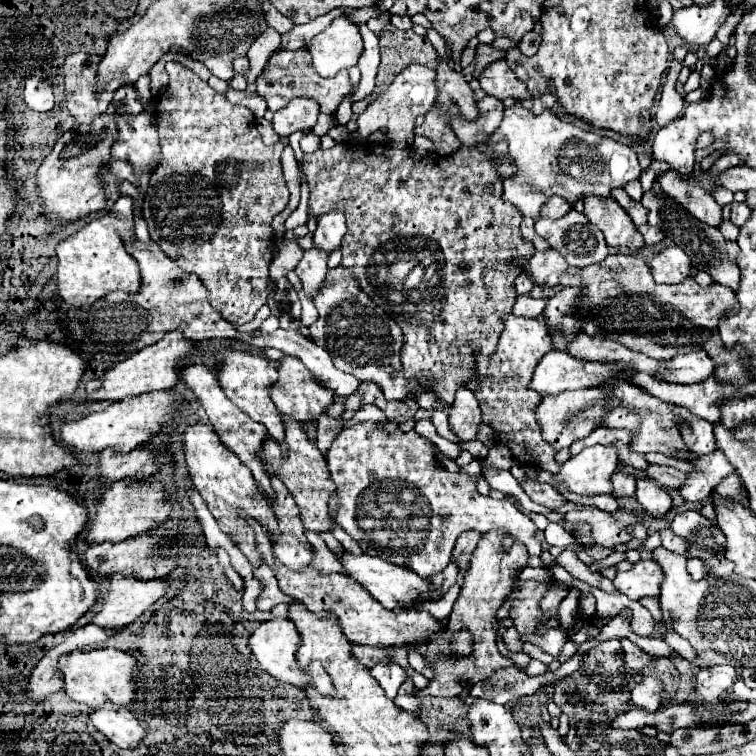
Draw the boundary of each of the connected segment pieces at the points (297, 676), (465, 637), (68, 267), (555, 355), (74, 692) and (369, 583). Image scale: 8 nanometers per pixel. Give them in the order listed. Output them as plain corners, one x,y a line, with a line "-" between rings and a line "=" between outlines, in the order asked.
274,618
274,620
266,620
266,622
260,622
258,628
248,636
248,648
252,650
252,654
256,656
258,664
262,670
266,670
270,676
274,676
276,680
282,680
282,682
290,682
298,688
304,688
308,682
312,682
320,694
334,694
334,688
332,688
332,682
330,682
330,676
326,674
322,664
318,661
313,662
307,672
302,672
296,664
296,650
300,646
300,638
296,634
296,626
288,620
288,618
=
458,632
458,636
454,636
454,638
450,638
450,640
452,640
452,650
454,650
454,654
458,654
458,656
470,654
470,650
472,650
472,638
470,638
470,634
=
120,196
110,212
102,218
92,220
82,230
62,240
56,246
58,258
58,294
70,306
90,306
94,300
102,298
112,290
138,292
140,270
136,260
124,250
124,240
134,238
134,210
132,198
=
552,350
544,354
542,360
536,364
528,388
538,392
540,396
560,394
566,390
600,386
604,380
610,380
618,372
618,366
602,366
602,362
584,362
576,360
568,352
=
98,648
90,652
74,650
70,654
60,656
58,670
64,676
64,692
74,702
98,708
104,700
112,700
116,706
126,706
134,698
134,662
136,660
128,652
116,648
=
348,550
334,554
336,560
344,566
346,576
352,578
354,582
358,582
364,590
368,590
368,594
378,600
384,608
408,608
412,602
418,600
430,600
430,598
438,598
438,592
430,586
428,580
420,578
418,574
414,574
412,570
406,570
402,566
394,566
378,556
370,556
370,554
352,554

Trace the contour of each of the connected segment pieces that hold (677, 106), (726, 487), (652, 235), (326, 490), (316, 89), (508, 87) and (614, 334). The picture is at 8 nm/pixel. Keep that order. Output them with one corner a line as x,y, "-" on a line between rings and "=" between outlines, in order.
672,60
670,70
668,70
668,76
666,76
666,82
662,86
662,92
660,92
660,100
654,106
654,114
652,114
652,120
658,126
666,126
674,118
678,118
680,112
682,112
682,108
684,108
684,98
674,88
676,86
676,80
678,80
680,68
682,68
682,62
=
735,472
728,475
716,486
715,490
721,496
734,498
742,491
740,477
=
642,224
642,226
638,226
638,232
644,236
644,242
646,242
648,246
658,244
658,242
664,238
664,234
662,234
662,230
658,230
658,226
=
292,418
284,420
284,430
286,430
284,442
288,446
286,454
282,454
282,446
274,438
264,440
262,452
264,452
264,458
270,466
270,472
276,474
284,482
284,486
290,490
290,494
294,496
294,502
300,508
302,524
306,530
312,530
312,532
330,530
334,524
332,524
332,518
328,512
328,498
330,498
330,494
334,494
336,486
330,480
324,454
318,450
316,442
308,438
304,426
298,420
292,420
=
282,50
282,52
276,52
270,58
270,62
268,62
266,72
258,78
256,86
258,86
256,92
266,100
268,110
272,110
272,112
284,108
292,98
302,96
302,98
316,100
320,104
320,110
324,114
334,114
336,108
338,108
338,104
340,104
340,100
344,96
352,94
352,86
350,86
346,70
338,72
334,78
322,78
310,66
310,56
306,54
306,50
296,50
296,52
=
496,60
496,62
488,64
482,70
478,82
480,82
482,90
488,92
488,96
494,96
498,100
504,100
504,98
526,100
526,98
530,98
530,94
526,92
526,84
514,76
514,72
506,66
506,60
=
610,254
602,264
592,264
588,268
578,270
580,276
580,288
582,294
578,296
578,318
582,320
582,332
588,334
590,338
602,338
602,340
614,340
624,344
626,348
632,348
634,352
642,352
650,358
656,360
672,360
678,354
688,354
692,350
704,348
714,364
718,362
736,362
738,358
744,358
742,350
722,350
722,340
718,338
718,318
726,314
726,310
732,310
738,306
734,290
722,286
722,284
712,284
712,286
698,286
694,278
686,278
680,284
656,284
652,278
650,266
636,256
624,256
624,254

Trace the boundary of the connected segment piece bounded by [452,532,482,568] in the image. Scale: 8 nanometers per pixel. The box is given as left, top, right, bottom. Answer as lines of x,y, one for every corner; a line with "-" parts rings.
462,532
460,534
460,538
454,546
454,552
452,552
452,560
460,568
464,568
464,564
468,564
470,558
472,558
472,538
480,538
480,536
482,534
478,534
478,532

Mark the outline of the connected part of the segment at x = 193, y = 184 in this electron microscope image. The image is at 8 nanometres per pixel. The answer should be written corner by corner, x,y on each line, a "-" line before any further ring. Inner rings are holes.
168,62
166,64
166,72
170,76
170,82
166,86
166,90
154,100
154,118
156,118
156,126
158,126
158,132
160,132
160,138
162,138
162,162
158,166
158,170
154,170
154,178
150,178
150,186
148,186
148,192
144,196
144,208
142,208
142,216
148,224
148,230
150,230
150,238
174,260
178,262
178,266
184,270
184,272
194,272
204,288
208,290
210,294
210,304
216,312
222,314
224,320
232,322
232,324
246,324
254,318
254,314
266,304
266,296
268,296
268,268
270,268
270,260
274,258
274,232
270,228
270,222
272,218
282,212
288,204
288,198
290,198
290,192
286,188
286,182
284,182
284,176
282,176
282,162
280,162
280,156
282,156
282,150
284,150
284,144
282,142
276,142
272,146
266,146
262,142
260,136
248,136
248,130
250,130
250,124
246,122
244,124
244,118
248,116
242,116
242,114
252,114
248,108
244,106
234,106
230,104
224,94
218,94
216,90
212,90
208,86
208,82
200,80
190,68
186,68
184,64
180,62
-
236,118
240,120
238,126
248,126
248,128
238,128
240,132
236,134

